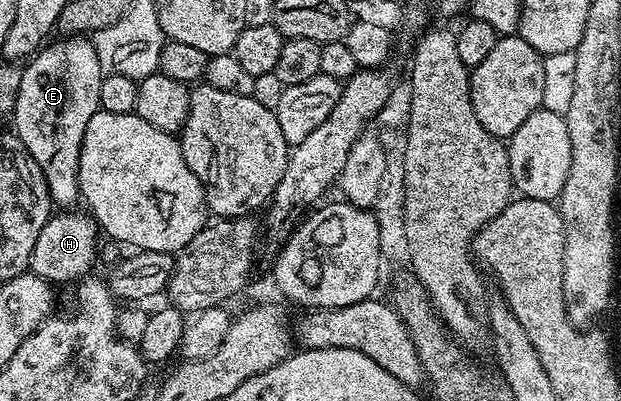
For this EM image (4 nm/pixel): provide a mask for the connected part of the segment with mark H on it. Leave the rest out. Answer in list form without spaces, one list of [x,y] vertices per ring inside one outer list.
[[[62,210],[51,215],[44,230],[40,230],[40,238],[36,238],[34,253],[30,259],[30,267],[33,275],[42,277],[43,280],[50,281],[51,285],[77,282],[91,275],[90,267],[100,256],[100,229],[93,216],[85,211]]]

